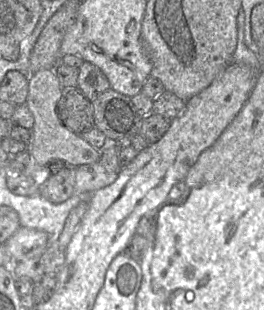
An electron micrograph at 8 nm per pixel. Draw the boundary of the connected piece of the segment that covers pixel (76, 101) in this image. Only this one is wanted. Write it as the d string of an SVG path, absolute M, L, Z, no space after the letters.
M78 87L62 88L57 103L57 115L63 125L77 135L82 135L94 127L92 102Z

